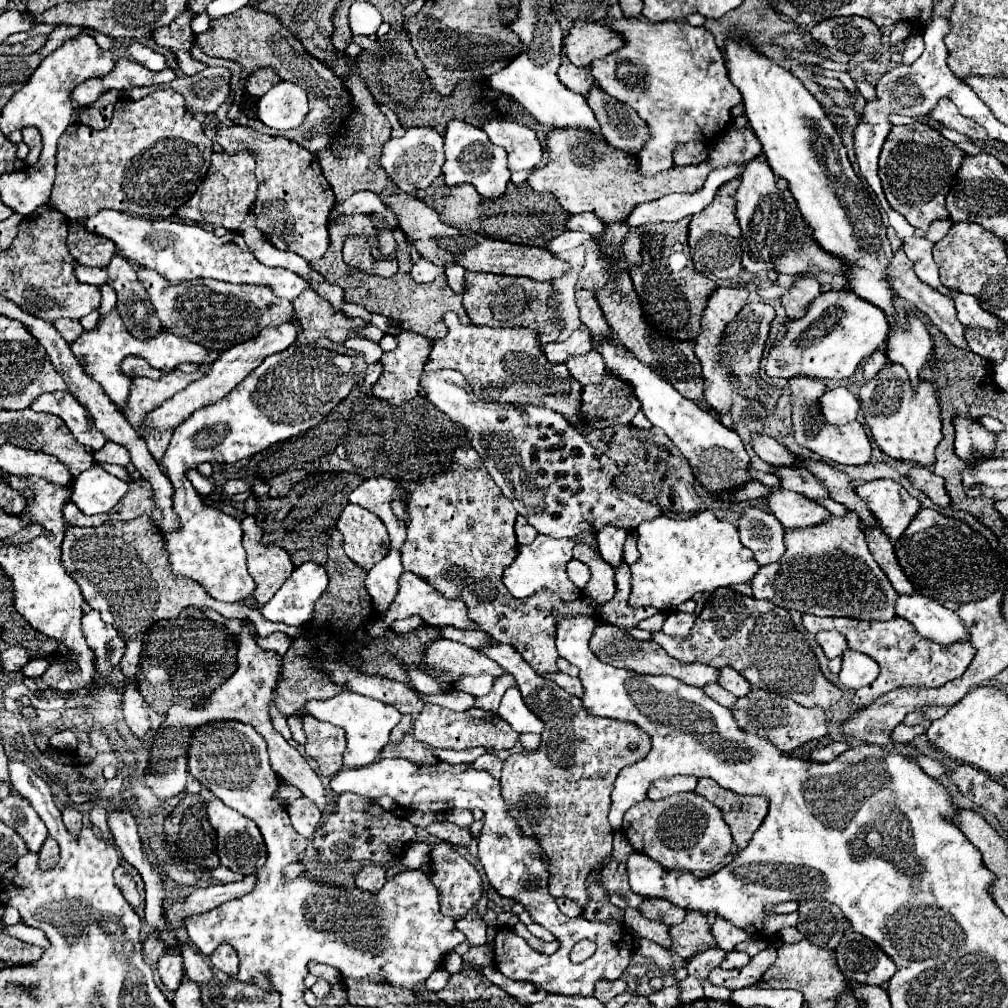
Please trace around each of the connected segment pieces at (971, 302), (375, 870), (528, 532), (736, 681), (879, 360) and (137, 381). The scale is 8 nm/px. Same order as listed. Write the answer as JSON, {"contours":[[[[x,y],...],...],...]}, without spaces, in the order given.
{"contours":[[[[957,294],[957,296],[953,296],[953,302],[957,308],[957,318],[965,326],[977,328],[981,332],[1003,332],[1005,330],[1005,322],[1001,322],[993,314],[985,312],[973,296]]],[[[363,866],[361,872],[357,872],[355,876],[355,886],[361,890],[369,890],[369,892],[379,892],[385,884],[385,868],[383,866]]],[[[517,516],[515,532],[517,532],[517,542],[519,544],[531,544],[535,540],[535,536],[539,534],[533,526],[529,526],[529,522],[525,520],[525,516]]],[[[723,668],[723,670],[721,670],[719,684],[721,684],[725,690],[729,690],[731,694],[735,694],[737,698],[747,696],[749,690],[751,690],[751,684],[749,684],[739,672],[735,672],[733,668]]],[[[875,350],[875,352],[867,358],[867,362],[863,364],[863,376],[865,376],[865,378],[873,378],[873,376],[885,366],[885,362],[887,362],[885,350]]],[[[173,370],[165,376],[161,376],[159,380],[141,378],[141,376],[133,378],[129,398],[125,400],[125,406],[119,410],[131,422],[131,426],[139,432],[141,420],[145,420],[145,416],[153,408],[159,408],[165,400],[169,400],[177,392],[185,390],[191,382],[199,380],[201,376],[203,376],[203,370],[193,372],[193,374],[183,374],[181,370]]]]}

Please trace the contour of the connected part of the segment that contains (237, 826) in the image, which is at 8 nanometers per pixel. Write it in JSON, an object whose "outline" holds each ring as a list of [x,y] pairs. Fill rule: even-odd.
{"outline":[[[209,800],[207,802],[207,814],[211,826],[217,830],[217,854],[221,858],[221,864],[231,868],[233,872],[241,874],[255,874],[265,866],[267,860],[267,848],[261,836],[261,830],[253,824],[253,820],[241,816],[233,808],[225,806],[221,800]]]}

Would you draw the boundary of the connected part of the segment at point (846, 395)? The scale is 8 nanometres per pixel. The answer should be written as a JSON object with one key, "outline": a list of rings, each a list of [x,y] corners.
{"outline":[[[833,388],[819,398],[823,416],[829,424],[843,426],[859,416],[859,400],[847,388]]]}

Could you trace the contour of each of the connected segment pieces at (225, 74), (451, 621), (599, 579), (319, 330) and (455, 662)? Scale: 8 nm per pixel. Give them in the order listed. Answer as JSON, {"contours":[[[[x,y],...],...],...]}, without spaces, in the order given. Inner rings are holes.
{"contours":[[[[205,68],[195,76],[183,76],[167,84],[179,94],[183,94],[189,110],[215,112],[223,102],[227,102],[231,92],[231,70],[227,68]]],[[[403,572],[401,578],[399,578],[399,590],[397,590],[397,596],[395,596],[395,600],[391,602],[389,610],[385,612],[385,622],[387,622],[387,626],[373,626],[373,628],[369,628],[369,636],[375,636],[375,638],[381,636],[381,634],[389,628],[391,620],[405,618],[405,616],[411,616],[411,614],[419,614],[419,616],[423,618],[425,624],[429,624],[429,626],[437,626],[437,628],[453,626],[453,628],[469,628],[469,630],[477,630],[477,624],[473,624],[473,620],[469,620],[469,616],[467,616],[467,608],[465,608],[465,602],[463,602],[463,600],[445,600],[445,596],[441,596],[441,594],[439,594],[439,592],[425,580],[425,578],[421,578],[421,576],[413,574],[413,572]]],[[[581,542],[573,548],[573,558],[585,562],[591,568],[591,580],[585,586],[583,594],[591,600],[595,600],[597,604],[605,604],[615,596],[615,572],[613,568],[601,558],[601,554],[597,550],[593,550],[593,546]]],[[[301,292],[301,296],[293,300],[293,306],[297,318],[301,320],[303,336],[309,344],[317,342],[321,336],[327,336],[333,342],[343,342],[355,332],[360,336],[373,338],[377,344],[383,338],[383,332],[377,326],[367,324],[359,317],[349,320],[346,316],[333,314],[329,302],[315,292]]],[[[451,640],[433,642],[425,652],[425,662],[431,668],[445,670],[451,676],[451,684],[455,682],[455,678],[461,678],[465,674],[473,674],[473,676],[483,672],[491,676],[503,674],[503,668],[497,662],[489,660],[489,656],[485,656],[483,652]]]]}

